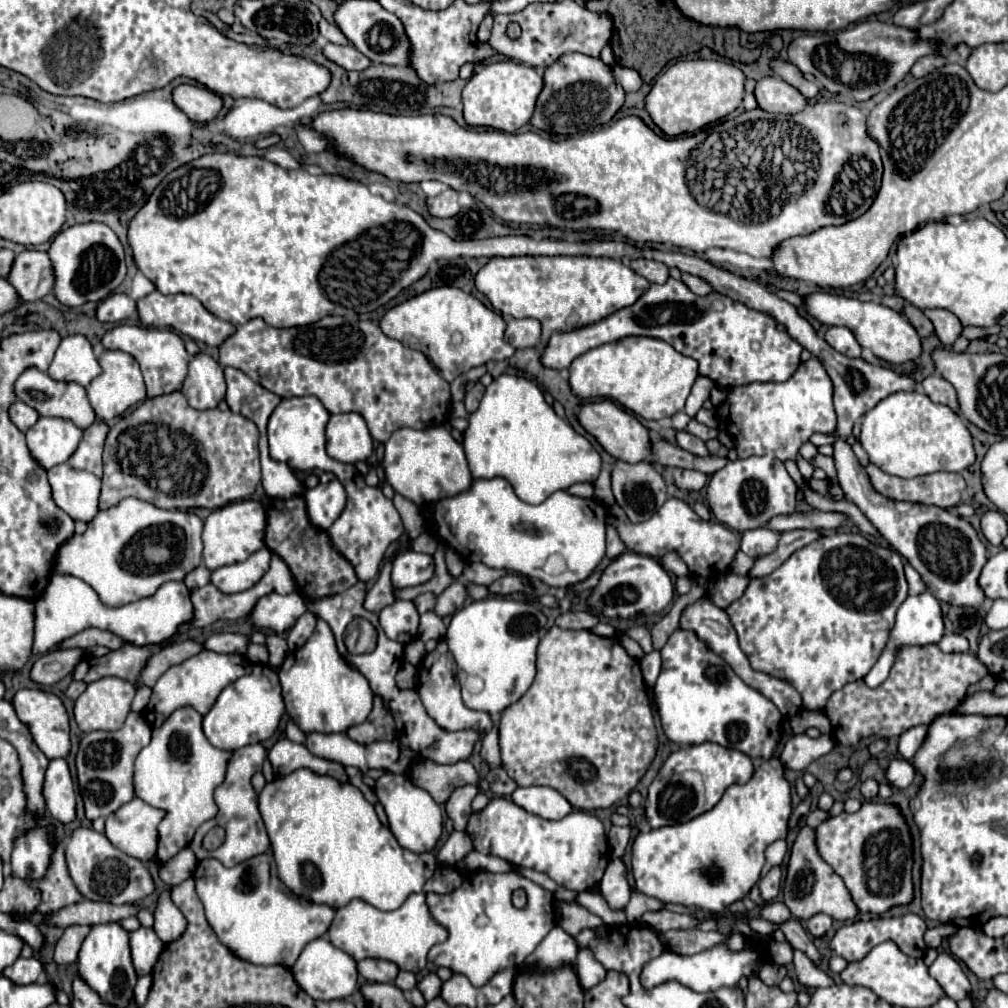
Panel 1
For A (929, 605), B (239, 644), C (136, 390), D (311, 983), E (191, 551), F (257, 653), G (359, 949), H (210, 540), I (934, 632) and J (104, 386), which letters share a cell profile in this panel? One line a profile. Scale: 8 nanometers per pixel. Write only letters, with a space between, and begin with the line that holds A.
A I
B
C J
D
E
F
G
H

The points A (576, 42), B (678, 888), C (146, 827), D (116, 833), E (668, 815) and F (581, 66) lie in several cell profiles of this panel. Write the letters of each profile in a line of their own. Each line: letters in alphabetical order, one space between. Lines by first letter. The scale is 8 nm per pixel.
A
B
C D
E
F

